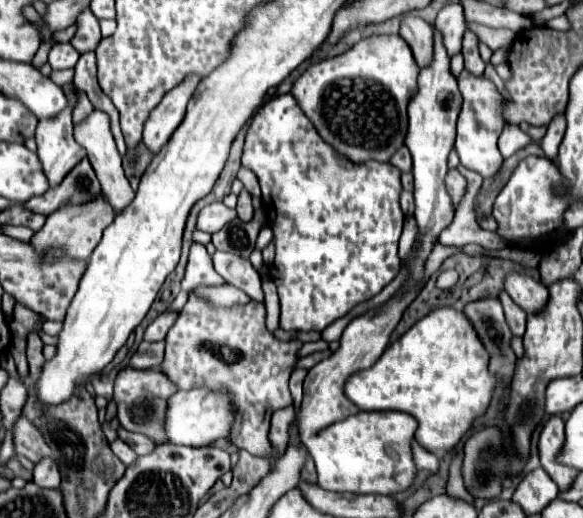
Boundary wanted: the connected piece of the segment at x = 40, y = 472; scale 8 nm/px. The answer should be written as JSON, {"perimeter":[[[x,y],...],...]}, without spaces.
{"perimeter":[[[45,459],[45,461],[39,461],[35,465],[33,483],[37,483],[43,489],[57,489],[59,481],[61,481],[61,475],[59,475],[59,469],[57,469],[57,465],[53,461]]]}

